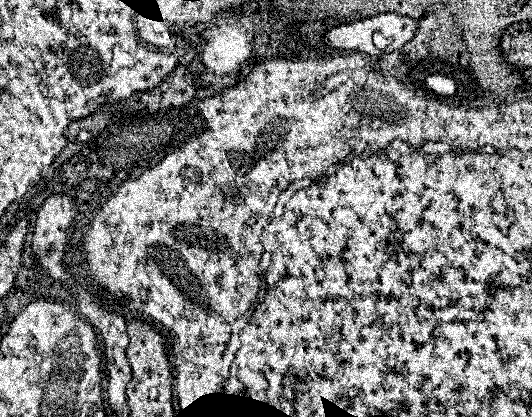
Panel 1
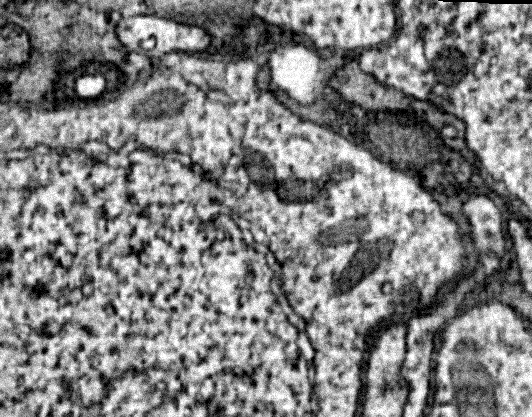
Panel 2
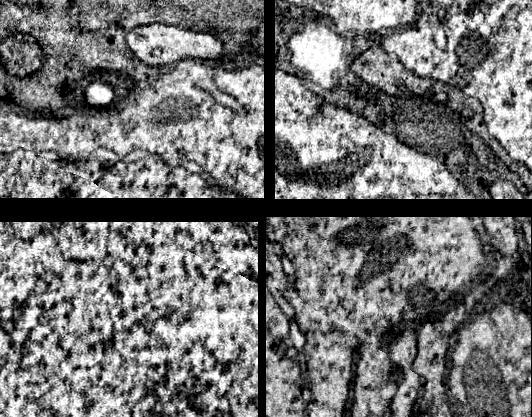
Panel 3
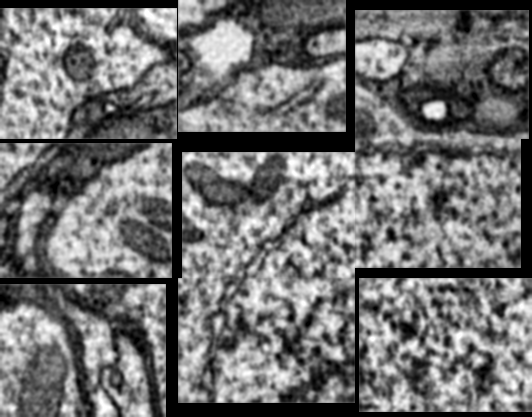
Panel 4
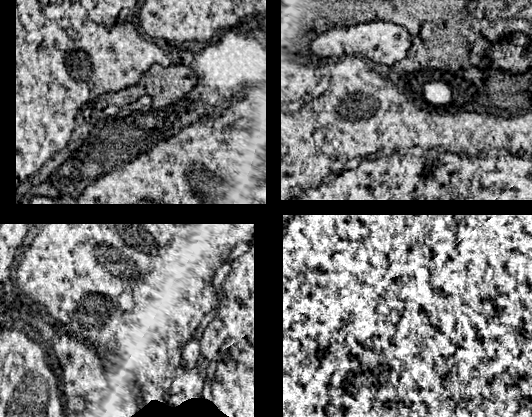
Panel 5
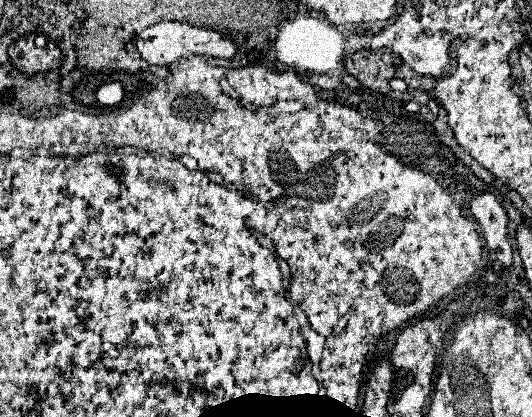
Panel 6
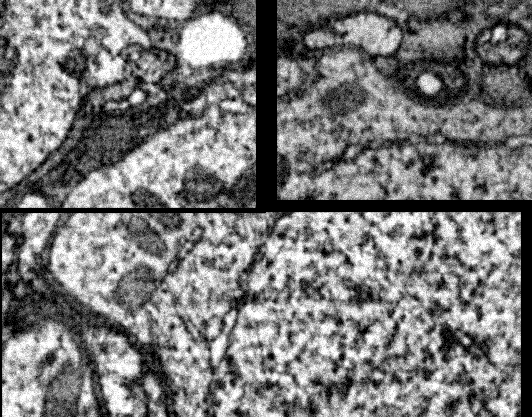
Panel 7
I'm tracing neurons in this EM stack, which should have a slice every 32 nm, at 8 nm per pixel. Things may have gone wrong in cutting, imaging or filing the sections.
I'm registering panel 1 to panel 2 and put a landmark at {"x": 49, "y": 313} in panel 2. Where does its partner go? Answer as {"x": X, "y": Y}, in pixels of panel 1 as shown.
{"x": 479, "y": 311}

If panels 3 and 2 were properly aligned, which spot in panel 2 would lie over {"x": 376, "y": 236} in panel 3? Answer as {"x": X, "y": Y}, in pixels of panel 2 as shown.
{"x": 364, "y": 235}

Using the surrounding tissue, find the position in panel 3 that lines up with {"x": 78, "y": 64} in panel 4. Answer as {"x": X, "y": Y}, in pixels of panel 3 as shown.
{"x": 472, "y": 52}

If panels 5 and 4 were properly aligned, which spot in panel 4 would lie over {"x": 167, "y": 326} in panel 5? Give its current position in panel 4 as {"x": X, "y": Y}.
{"x": 193, "y": 297}

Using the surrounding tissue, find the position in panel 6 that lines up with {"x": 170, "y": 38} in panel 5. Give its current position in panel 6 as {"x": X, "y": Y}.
{"x": 369, "y": 23}

